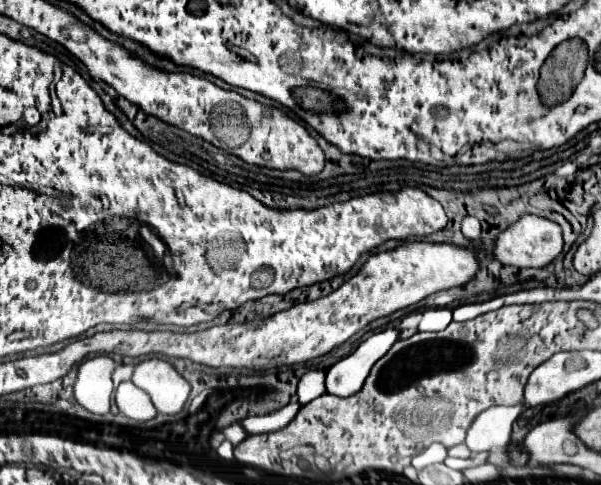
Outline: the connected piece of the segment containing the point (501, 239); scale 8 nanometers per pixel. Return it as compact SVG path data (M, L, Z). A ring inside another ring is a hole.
M523 214L515 224L507 226L501 234L497 234L493 244L493 258L501 264L509 264L515 268L545 268L563 252L563 236L561 226L533 214Z

